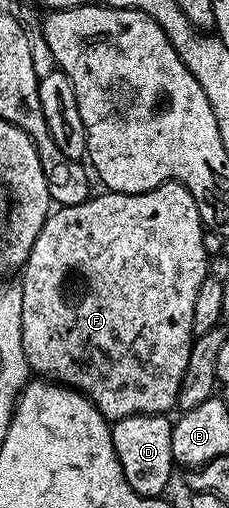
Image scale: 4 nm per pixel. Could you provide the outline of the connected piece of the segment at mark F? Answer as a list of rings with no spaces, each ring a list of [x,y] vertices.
[[[166,181],[156,189],[144,193],[112,193],[96,192],[88,197],[85,203],[65,205],[56,208],[41,227],[41,235],[37,235],[37,243],[33,243],[33,251],[21,270],[21,282],[24,295],[21,308],[21,339],[24,341],[25,359],[32,374],[51,383],[68,386],[84,393],[101,411],[108,422],[114,423],[129,415],[138,413],[166,414],[167,409],[175,409],[181,379],[189,367],[189,355],[197,336],[193,325],[193,307],[197,304],[197,291],[201,291],[201,283],[209,276],[209,254],[205,251],[203,235],[203,217],[201,206],[193,199],[193,195],[179,181]]]

